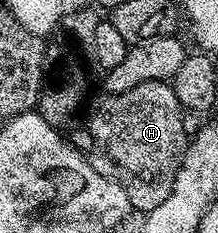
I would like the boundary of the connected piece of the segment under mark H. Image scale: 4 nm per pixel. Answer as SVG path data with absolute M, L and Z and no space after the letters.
M164 81L140 83L130 91L111 93L105 99L107 101L100 102L98 110L90 117L90 137L94 140L92 164L105 177L118 182L134 209L143 215L148 214L160 207L164 199L168 199L168 194L176 183L176 171L180 171L186 154L188 132L186 133L186 121L182 118L182 104L180 99L176 99L173 84Z

